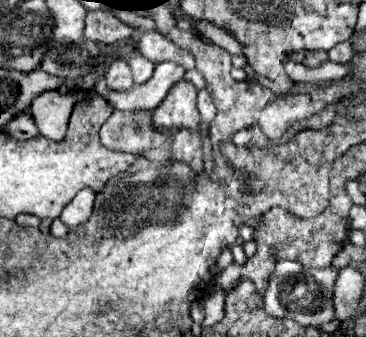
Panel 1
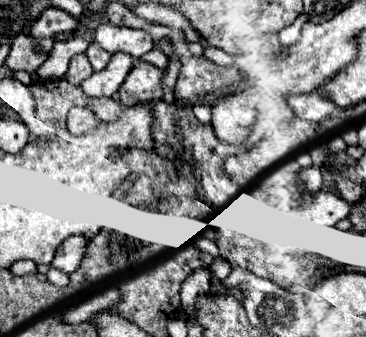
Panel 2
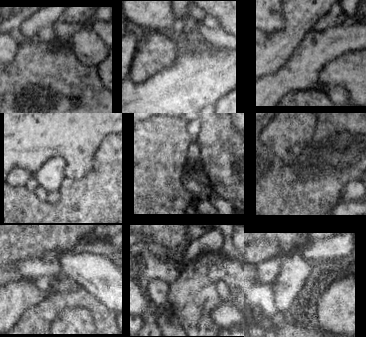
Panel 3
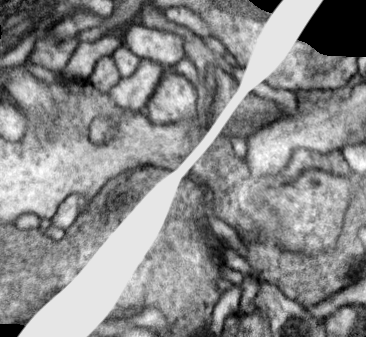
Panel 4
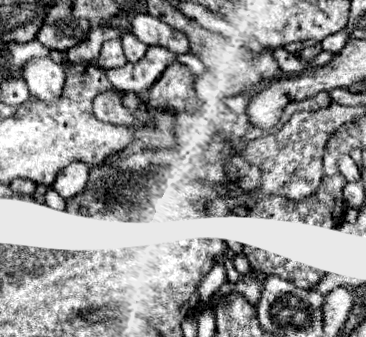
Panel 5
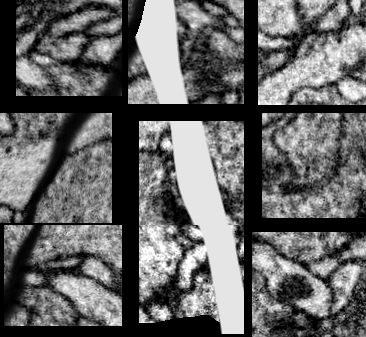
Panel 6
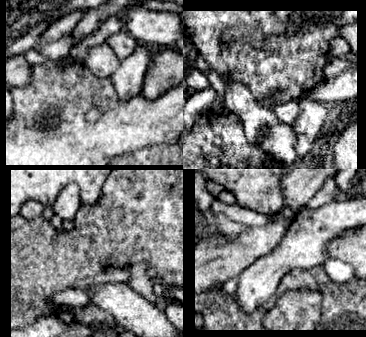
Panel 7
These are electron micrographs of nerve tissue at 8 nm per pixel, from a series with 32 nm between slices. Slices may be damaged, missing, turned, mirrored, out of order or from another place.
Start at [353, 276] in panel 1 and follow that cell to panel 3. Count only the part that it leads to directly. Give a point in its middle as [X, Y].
[295, 275]

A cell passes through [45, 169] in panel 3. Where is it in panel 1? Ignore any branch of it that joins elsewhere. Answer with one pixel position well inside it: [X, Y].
[79, 210]

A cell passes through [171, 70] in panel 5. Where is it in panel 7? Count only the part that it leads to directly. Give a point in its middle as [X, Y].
[169, 69]

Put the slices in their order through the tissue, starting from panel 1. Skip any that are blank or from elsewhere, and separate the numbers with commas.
1, 5, 2, 4, 6, 7, 3

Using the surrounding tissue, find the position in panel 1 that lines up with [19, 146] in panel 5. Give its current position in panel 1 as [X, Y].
[25, 183]

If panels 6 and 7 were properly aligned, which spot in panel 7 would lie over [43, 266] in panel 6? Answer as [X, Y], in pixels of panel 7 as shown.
[91, 282]

